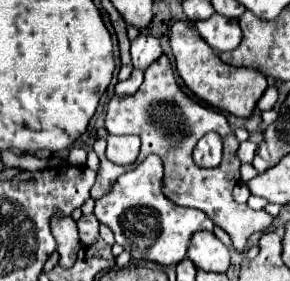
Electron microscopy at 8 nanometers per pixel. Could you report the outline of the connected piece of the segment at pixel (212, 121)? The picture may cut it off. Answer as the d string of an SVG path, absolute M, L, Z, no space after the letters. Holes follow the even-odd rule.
M162 54L148 70L144 76L142 86L138 88L136 94L126 96L122 100L112 98L108 104L106 112L106 130L108 134L136 134L142 138L142 150L138 154L138 162L142 162L148 154L158 154L164 162L164 194L188 208L198 208L202 210L216 226L226 230L232 238L234 250L236 252L246 252L248 238L254 232L266 230L272 222L274 216L268 214L266 210L252 210L248 204L238 204L232 198L232 188L240 180L240 160L236 156L238 150L238 140L232 134L226 116L222 112L210 110L198 102L194 102L188 94L180 90L176 84L176 76L172 72L170 60ZM206 132L218 132L224 144L224 156L220 166L216 168L198 168L192 162L192 148L196 142L206 134Z

